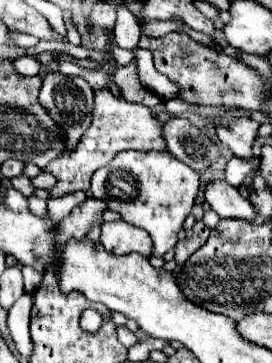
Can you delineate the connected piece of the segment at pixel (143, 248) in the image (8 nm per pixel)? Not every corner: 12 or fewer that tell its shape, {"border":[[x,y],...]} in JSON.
{"border":[[126,221],[104,223],[100,241],[114,255],[150,257],[148,233]]}

